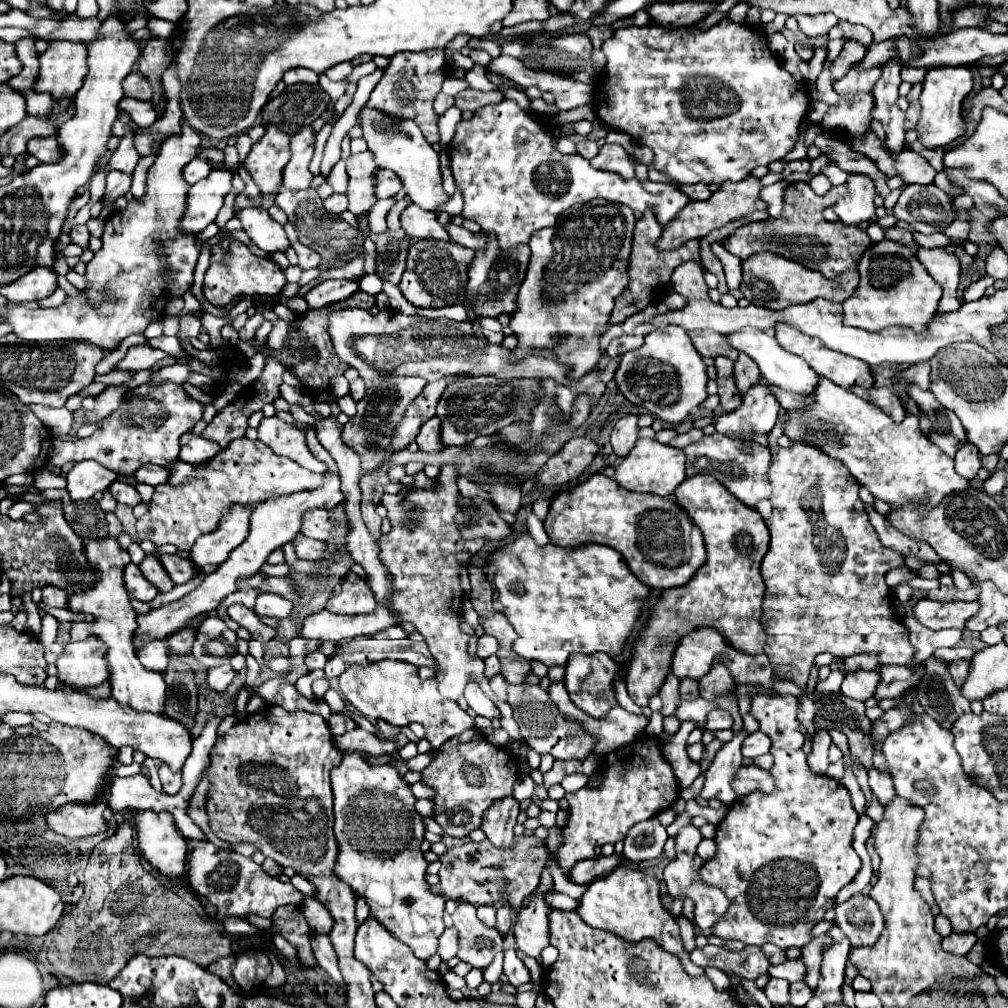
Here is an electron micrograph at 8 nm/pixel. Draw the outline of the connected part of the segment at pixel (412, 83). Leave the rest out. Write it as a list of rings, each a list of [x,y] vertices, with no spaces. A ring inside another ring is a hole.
[[[445,49],[419,51],[419,53],[401,51],[397,55],[397,61],[389,61],[389,67],[385,69],[383,79],[373,89],[367,101],[369,103],[367,107],[379,109],[393,119],[411,119],[419,125],[419,129],[423,131],[429,143],[439,143],[439,129],[437,129],[439,115],[433,109],[433,101],[441,91],[441,85],[447,73],[449,73],[449,65],[447,65]]]

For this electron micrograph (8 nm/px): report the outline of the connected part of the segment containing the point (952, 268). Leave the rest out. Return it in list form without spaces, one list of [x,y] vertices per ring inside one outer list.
[[[919,249],[919,261],[925,265],[925,269],[935,277],[935,281],[943,289],[943,299],[939,303],[939,313],[943,311],[957,311],[961,303],[955,297],[961,269],[959,259],[955,255],[949,255],[945,249]]]

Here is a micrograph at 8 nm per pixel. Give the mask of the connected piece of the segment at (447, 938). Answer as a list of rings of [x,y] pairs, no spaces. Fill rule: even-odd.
[[[447,927],[443,931],[443,935],[439,937],[439,947],[437,947],[437,953],[443,961],[449,961],[451,957],[455,957],[457,953],[457,943],[459,939],[455,939],[455,929],[453,927]]]

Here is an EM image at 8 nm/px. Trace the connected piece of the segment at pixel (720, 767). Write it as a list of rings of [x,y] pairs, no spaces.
[[[739,729],[735,731],[733,739],[717,751],[711,767],[705,773],[705,787],[701,791],[703,799],[717,797],[727,805],[735,801],[735,791],[731,791],[731,779],[735,775],[735,769],[741,767],[741,759],[743,759],[741,743],[745,737],[747,731]]]

